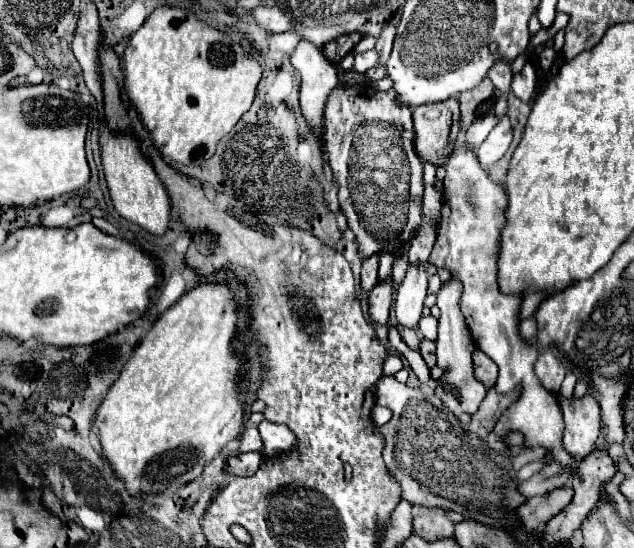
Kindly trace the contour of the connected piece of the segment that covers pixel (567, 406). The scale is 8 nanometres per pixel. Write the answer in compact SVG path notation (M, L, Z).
M585 396L583 400L561 400L561 410L565 416L565 434L563 446L577 460L585 460L589 452L595 450L595 442L599 436L601 410L593 396Z

